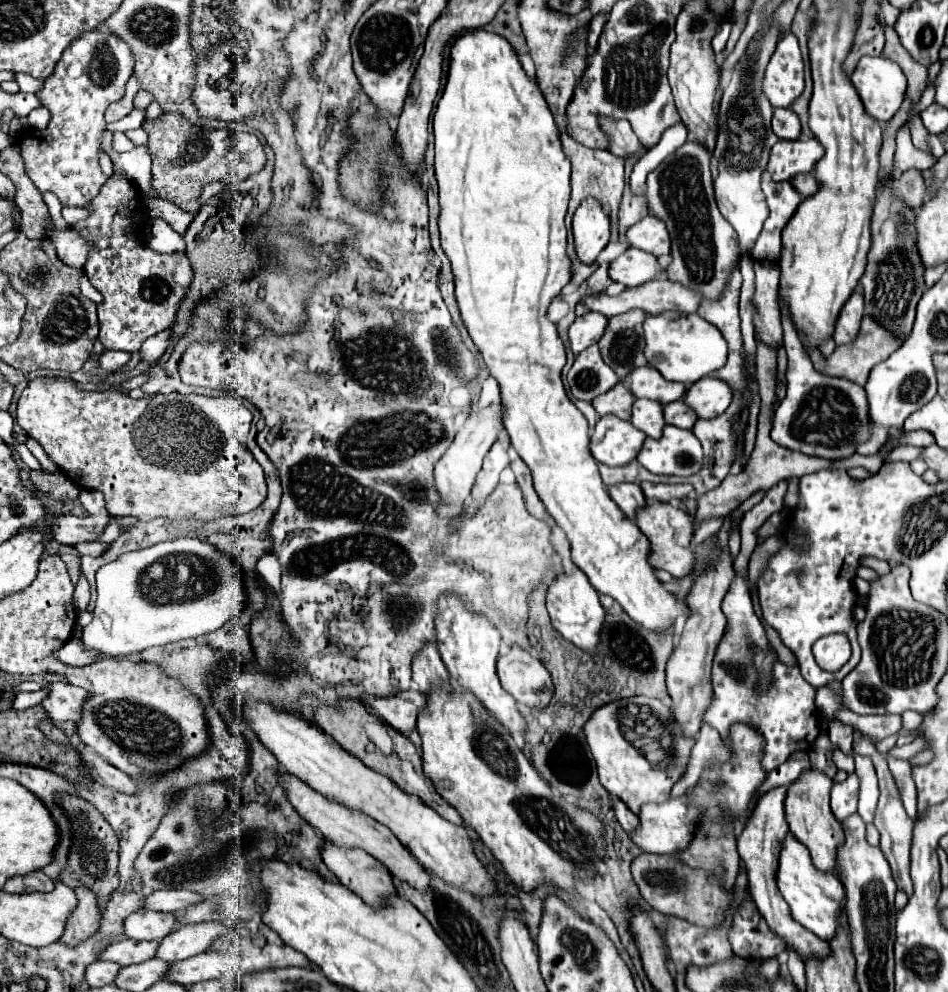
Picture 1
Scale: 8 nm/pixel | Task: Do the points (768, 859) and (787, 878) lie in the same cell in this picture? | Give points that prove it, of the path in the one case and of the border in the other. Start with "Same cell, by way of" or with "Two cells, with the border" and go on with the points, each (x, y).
Two cells, with the border (789, 834), (786, 835), (783, 842), (776, 879), (778, 889), (786, 903), (790, 906), (793, 918)

